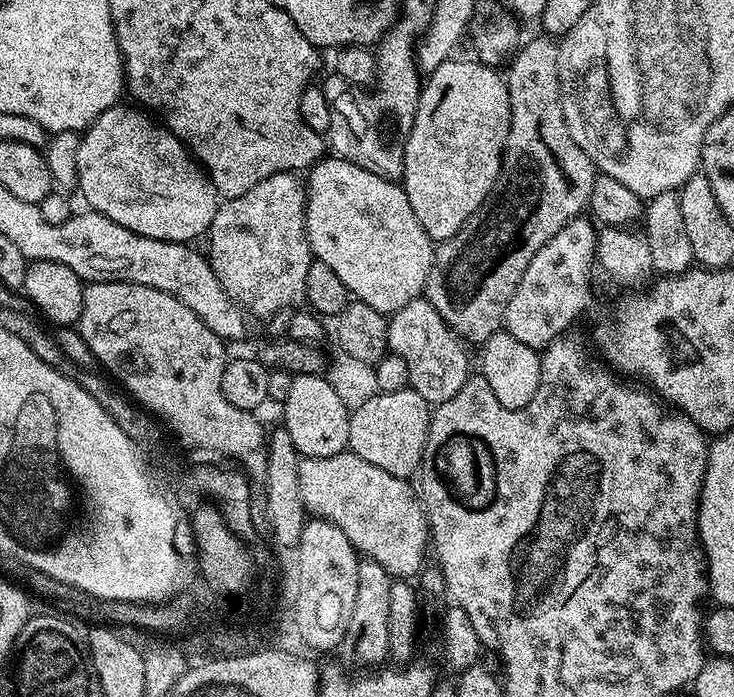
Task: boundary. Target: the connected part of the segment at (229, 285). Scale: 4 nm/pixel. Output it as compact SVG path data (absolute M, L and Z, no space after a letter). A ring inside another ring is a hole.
M279 172L254 186L254 190L246 190L233 200L225 200L217 207L214 222L207 233L208 265L214 270L220 285L226 294L245 313L256 316L276 316L279 312L287 313L297 307L296 303L304 300L306 290L306 274L314 259L304 221L304 196L302 180L299 175L290 172Z

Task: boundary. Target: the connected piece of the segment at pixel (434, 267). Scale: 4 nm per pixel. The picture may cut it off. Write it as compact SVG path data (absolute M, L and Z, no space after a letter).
M547 34L539 35L529 44L527 41L507 65L506 83L512 113L496 185L458 234L435 245L423 291L434 310L442 314L450 330L469 345L483 345L484 341L501 331L506 306L514 290L518 290L518 282L522 282L522 274L526 274L530 258L534 258L534 254L538 254L538 250L542 250L542 246L546 246L562 226L577 219L587 209L590 190L598 175L592 159L584 153L582 146L578 146L578 142L574 142L570 126L566 126L566 118L562 114L559 43Z

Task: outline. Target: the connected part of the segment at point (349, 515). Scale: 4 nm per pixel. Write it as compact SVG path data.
M345 450L330 458L303 457L298 466L298 482L302 485L302 502L309 513L338 526L363 559L378 562L394 578L412 578L425 567L424 555L430 552L428 517L417 489L413 485L411 488L408 480L386 474L386 470L378 470L378 466L366 462L366 458L358 458L358 454Z

